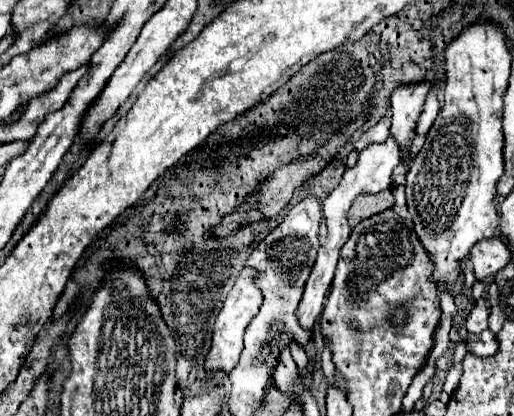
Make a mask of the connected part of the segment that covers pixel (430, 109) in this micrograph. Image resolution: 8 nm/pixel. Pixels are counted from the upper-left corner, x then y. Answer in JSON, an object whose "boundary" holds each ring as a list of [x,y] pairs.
{"boundary":[[[434,83],[434,85],[432,85],[432,89],[430,89],[430,93],[428,93],[428,99],[426,99],[426,103],[424,103],[424,111],[422,111],[420,119],[418,119],[418,127],[416,127],[416,133],[418,133],[418,135],[426,135],[428,129],[430,129],[430,125],[434,123],[434,119],[436,119],[436,115],[438,115],[438,109],[440,109],[438,93],[440,93],[442,87],[444,87],[444,85],[440,85],[440,83]]]}

